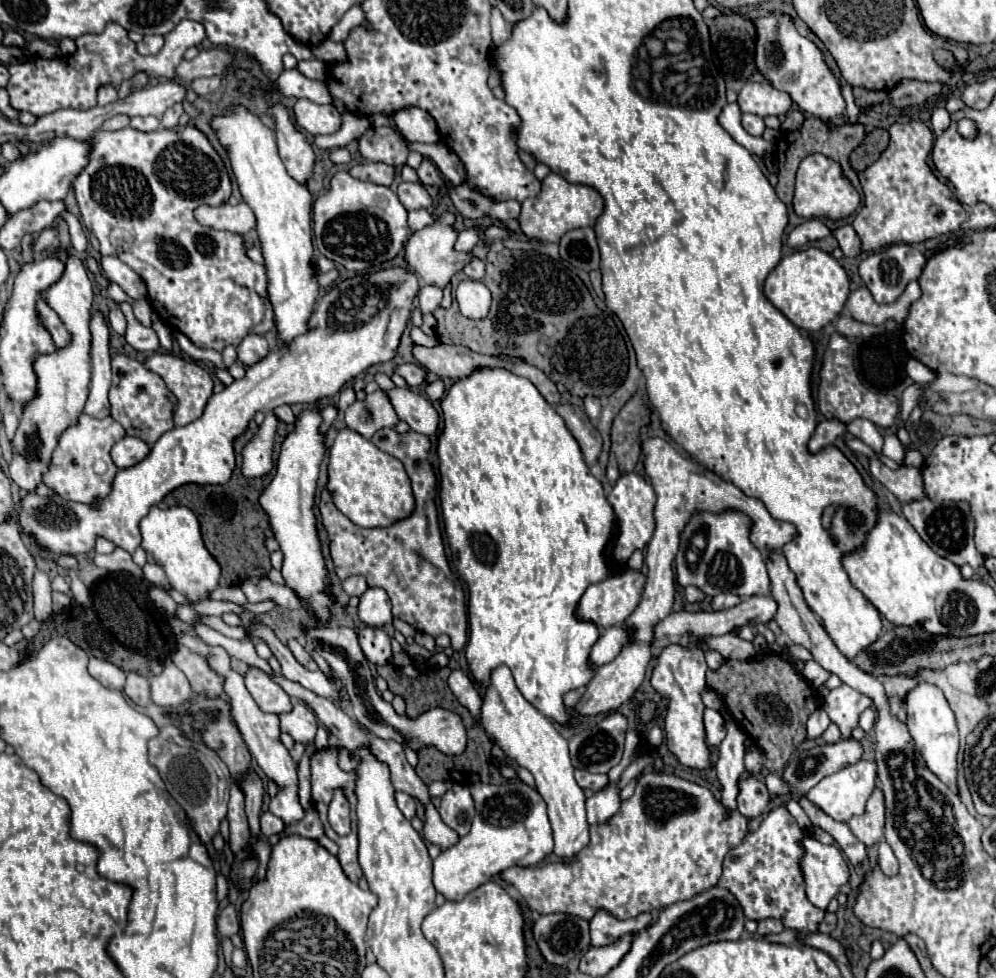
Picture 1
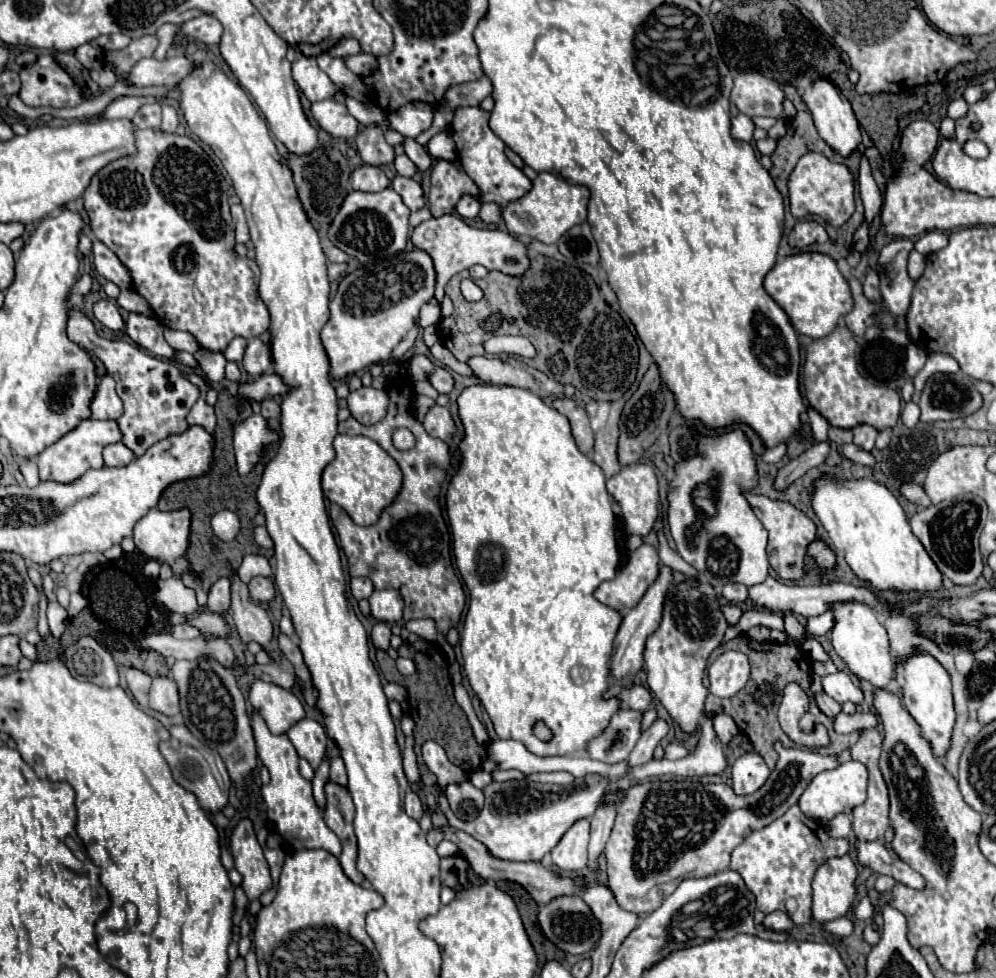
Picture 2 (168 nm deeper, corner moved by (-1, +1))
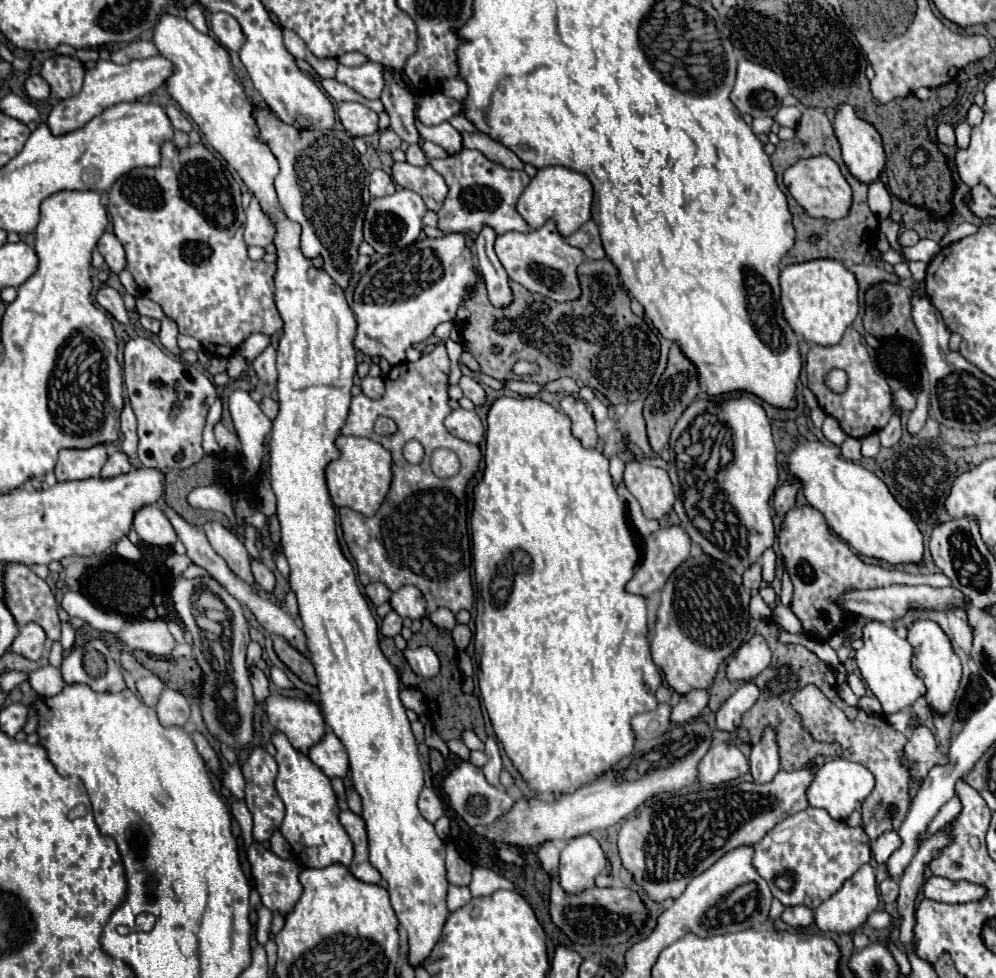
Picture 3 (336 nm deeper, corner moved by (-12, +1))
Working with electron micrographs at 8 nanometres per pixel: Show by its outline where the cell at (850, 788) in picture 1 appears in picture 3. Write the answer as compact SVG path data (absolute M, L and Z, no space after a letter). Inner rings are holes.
M835 758L821 764L813 772L813 780L807 788L807 802L809 806L827 810L835 820L845 820L853 810L861 810L861 804L871 794L873 784L875 784L875 778L865 766L857 762L849 762L845 758Z

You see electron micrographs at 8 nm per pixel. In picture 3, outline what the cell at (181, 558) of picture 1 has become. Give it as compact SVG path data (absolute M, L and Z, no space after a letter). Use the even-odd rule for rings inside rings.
M141 506L133 518L133 530L147 544L169 546L177 540L177 534L167 516L157 506Z

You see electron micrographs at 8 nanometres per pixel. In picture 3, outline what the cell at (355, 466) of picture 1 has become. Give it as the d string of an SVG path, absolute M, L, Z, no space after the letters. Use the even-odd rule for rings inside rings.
M337 436L335 446L341 456L327 464L325 478L333 504L337 508L351 508L359 514L373 516L385 500L391 486L391 454L377 442L357 436Z

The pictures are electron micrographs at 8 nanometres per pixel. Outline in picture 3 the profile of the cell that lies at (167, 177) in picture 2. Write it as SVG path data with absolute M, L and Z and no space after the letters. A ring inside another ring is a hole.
M167 142L163 144L161 148L161 154L163 154L163 160L157 168L135 168L131 170L129 174L121 176L113 188L109 190L109 214L111 214L111 220L113 220L113 230L115 230L115 236L119 238L119 242L123 244L125 248L125 254L127 254L127 270L133 274L137 286L139 286L139 292L143 296L147 296L149 300L157 302L163 312L177 322L179 326L179 332L181 334L187 334L187 336L193 336L201 342L203 350L213 354L213 356L225 356L229 358L237 346L251 334L255 332L261 332L261 334L275 334L283 328L283 320L275 308L275 286L274 278L275 272L277 272L275 263L253 262L249 256L247 256L247 244L237 244L233 240L235 232L239 232L239 228L243 226L245 222L245 212L243 212L243 206L241 206L241 186L239 182L233 178L233 174L229 172L229 168L217 160L203 144L197 144L197 146L187 146L187 148L177 148L173 146L173 142Z

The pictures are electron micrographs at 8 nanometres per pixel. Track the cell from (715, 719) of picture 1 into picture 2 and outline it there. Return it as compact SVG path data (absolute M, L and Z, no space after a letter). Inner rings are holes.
M704 716L700 720L700 742L698 752L688 754L682 760L652 760L648 764L638 766L638 780L644 780L648 776L660 776L660 774L676 774L676 776L706 776L706 774L720 774L726 768L726 756L724 746L720 744L714 724L714 716Z

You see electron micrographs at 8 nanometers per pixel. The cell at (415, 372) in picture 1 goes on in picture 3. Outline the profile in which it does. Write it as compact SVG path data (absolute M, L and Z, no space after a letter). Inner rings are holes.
M463 376L459 386L463 388L463 394L475 404L475 406L483 406L485 404L485 390L479 386L479 382L475 382L471 376Z

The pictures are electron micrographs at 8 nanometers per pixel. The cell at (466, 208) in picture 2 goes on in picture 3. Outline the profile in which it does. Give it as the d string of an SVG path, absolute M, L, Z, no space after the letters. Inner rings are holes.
M483 228L477 236L477 242L473 246L479 270L485 278L485 286L489 292L489 300L495 308L505 308L513 302L513 292L509 286L509 276L503 268L503 264L499 262L495 250L495 232L491 228Z

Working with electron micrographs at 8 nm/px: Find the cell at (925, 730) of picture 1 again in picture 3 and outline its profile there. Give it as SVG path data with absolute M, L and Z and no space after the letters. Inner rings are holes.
M915 620L907 630L909 630L907 640L913 646L913 668L915 668L917 676L925 682L927 702L939 714L949 712L949 708L955 700L955 692L959 688L959 680L961 680L959 656L955 654L947 634L941 630L941 626L937 622L933 622L933 620Z

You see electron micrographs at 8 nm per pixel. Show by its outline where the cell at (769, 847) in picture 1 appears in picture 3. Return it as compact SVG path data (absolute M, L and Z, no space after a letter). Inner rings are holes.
M805 808L787 816L755 844L753 864L767 880L773 896L785 906L797 906L809 900L811 908L817 908L869 860L871 838L861 826L853 828L847 822L833 820L821 808Z

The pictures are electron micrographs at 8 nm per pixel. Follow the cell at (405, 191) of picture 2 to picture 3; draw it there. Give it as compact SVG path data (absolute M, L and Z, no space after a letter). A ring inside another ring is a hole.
M393 162L391 166L391 178L407 190L417 192L429 210L439 210L443 206L443 200L447 196L447 184L445 180L431 168L431 166L413 166L409 162Z

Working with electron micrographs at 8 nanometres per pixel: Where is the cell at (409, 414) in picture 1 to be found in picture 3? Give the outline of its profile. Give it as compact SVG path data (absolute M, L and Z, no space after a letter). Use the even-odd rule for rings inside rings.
M463 408L453 410L445 418L445 426L453 436L457 436L465 442L471 442L471 444L479 444L485 434L483 422L475 410L463 410Z

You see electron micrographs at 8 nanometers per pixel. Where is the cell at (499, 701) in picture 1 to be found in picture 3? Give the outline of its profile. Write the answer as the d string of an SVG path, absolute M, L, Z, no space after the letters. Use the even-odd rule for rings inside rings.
M591 836L573 838L559 858L559 884L569 894L581 894L595 886L595 876L605 870L605 856Z

